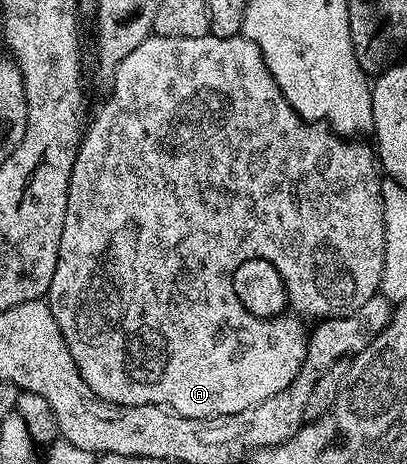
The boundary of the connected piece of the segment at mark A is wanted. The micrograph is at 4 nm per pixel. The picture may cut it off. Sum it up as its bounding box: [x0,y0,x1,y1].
[48,34,384,419]

